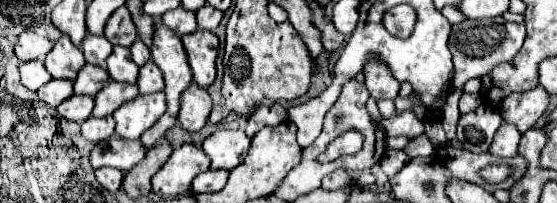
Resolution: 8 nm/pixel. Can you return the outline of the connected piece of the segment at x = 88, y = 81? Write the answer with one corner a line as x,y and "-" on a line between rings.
87,63
87,65
81,69
81,73
77,75
77,79
75,79
75,93
95,95
107,81
109,81
107,69

